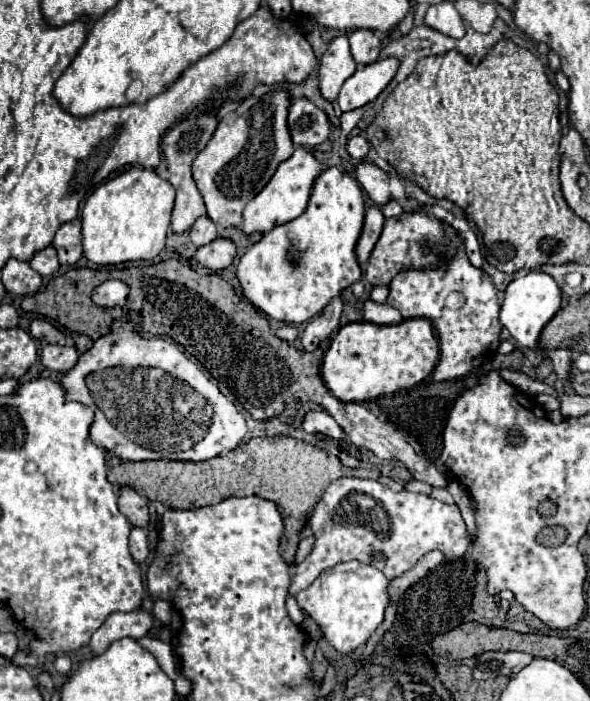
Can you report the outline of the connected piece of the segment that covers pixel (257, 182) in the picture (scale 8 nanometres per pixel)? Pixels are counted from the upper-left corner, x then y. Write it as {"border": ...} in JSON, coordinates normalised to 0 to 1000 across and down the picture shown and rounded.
{"border":[[[471,130],[414,141],[366,181],[353,207],[325,233],[329,258],[346,281],[353,310],[373,324],[407,324],[414,292],[431,284],[468,247],[468,238],[498,215],[488,190],[488,136]]]}

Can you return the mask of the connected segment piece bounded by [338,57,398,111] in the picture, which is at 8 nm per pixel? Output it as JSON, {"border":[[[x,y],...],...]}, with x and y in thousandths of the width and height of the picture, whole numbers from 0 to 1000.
{"border":[[[664,81],[610,96],[580,121],[580,130],[573,136],[576,155],[597,158],[597,155],[617,153],[620,147],[634,144],[651,130],[651,124],[664,116],[671,98],[675,98],[675,87]]]}

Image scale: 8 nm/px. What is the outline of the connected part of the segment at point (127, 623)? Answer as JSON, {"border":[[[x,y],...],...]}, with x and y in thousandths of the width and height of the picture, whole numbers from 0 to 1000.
{"border":[[[234,866],[224,874],[190,874],[176,892],[156,906],[153,912],[153,926],[169,934],[173,929],[180,929],[197,912],[207,909],[224,909],[224,912],[237,912],[251,903],[251,897],[258,894],[258,874]]]}

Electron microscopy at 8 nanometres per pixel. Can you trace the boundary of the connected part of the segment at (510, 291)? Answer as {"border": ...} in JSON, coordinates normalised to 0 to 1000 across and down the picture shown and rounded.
{"border":[[[898,387],[895,392],[875,395],[854,415],[854,429],[847,441],[847,461],[864,472],[868,484],[881,489],[892,498],[902,498],[908,504],[915,498],[915,475],[924,464],[949,444],[953,438],[953,415],[946,404],[919,387]]]}

